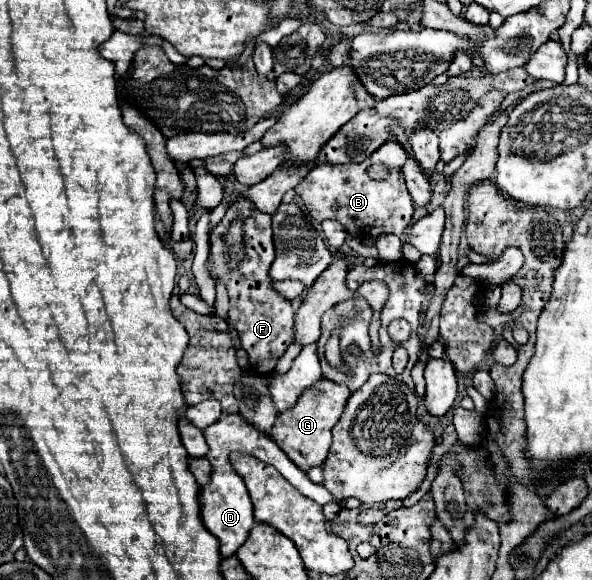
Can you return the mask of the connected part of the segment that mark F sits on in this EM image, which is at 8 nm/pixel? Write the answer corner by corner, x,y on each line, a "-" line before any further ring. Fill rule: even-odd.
246,200
248,258
246,258
246,264
238,264
236,268
228,266
230,256
228,256
228,250
224,248
224,232
236,220
236,216
240,216
240,210
238,210
238,214
226,214
226,218
212,230
208,270
212,272
212,276
218,276
228,288
230,310
228,310
226,322
238,332
240,344
248,352
250,366
258,374
268,376
268,374
274,372
276,362
282,358
282,354
286,352
286,348
294,340
294,308
292,308
290,300
282,298
278,292
274,292
274,296
270,294
268,270
270,270
270,264
276,256
274,254
274,242
272,242
272,226
270,226
272,218
264,212
258,212
250,200

